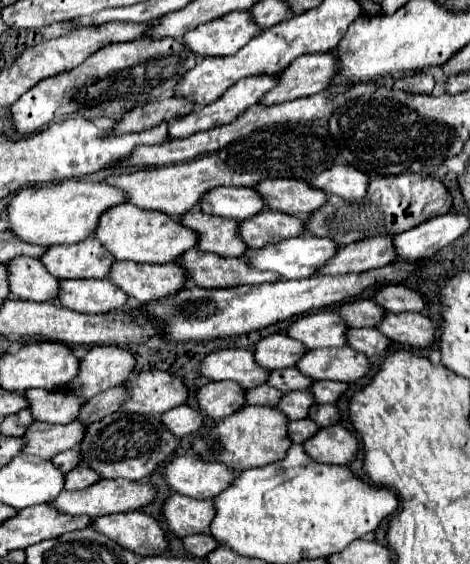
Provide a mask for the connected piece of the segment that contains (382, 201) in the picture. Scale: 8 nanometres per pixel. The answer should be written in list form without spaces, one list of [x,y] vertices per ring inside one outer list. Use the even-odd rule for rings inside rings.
[[[400,174],[400,176],[372,180],[368,184],[368,192],[364,200],[346,202],[340,196],[330,196],[322,208],[318,208],[308,216],[304,226],[308,234],[318,238],[330,238],[336,242],[336,246],[342,248],[350,242],[372,238],[372,236],[396,236],[404,230],[410,230],[426,222],[428,218],[446,214],[450,206],[452,206],[452,198],[448,190],[434,176]]]

